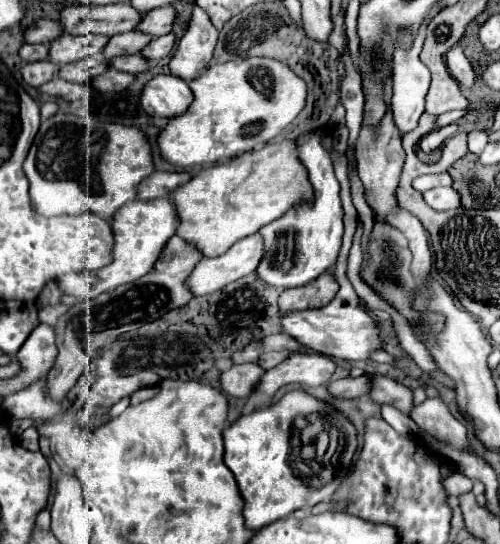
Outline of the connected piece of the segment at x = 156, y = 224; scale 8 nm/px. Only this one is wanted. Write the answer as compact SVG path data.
M172 197L156 199L156 201L132 201L116 211L112 221L114 231L114 261L98 271L84 271L84 273L68 273L58 279L58 285L64 293L76 295L78 299L96 299L96 295L112 291L124 283L136 281L144 277L160 259L160 251L164 251L164 243L176 235L178 215L172 203Z

